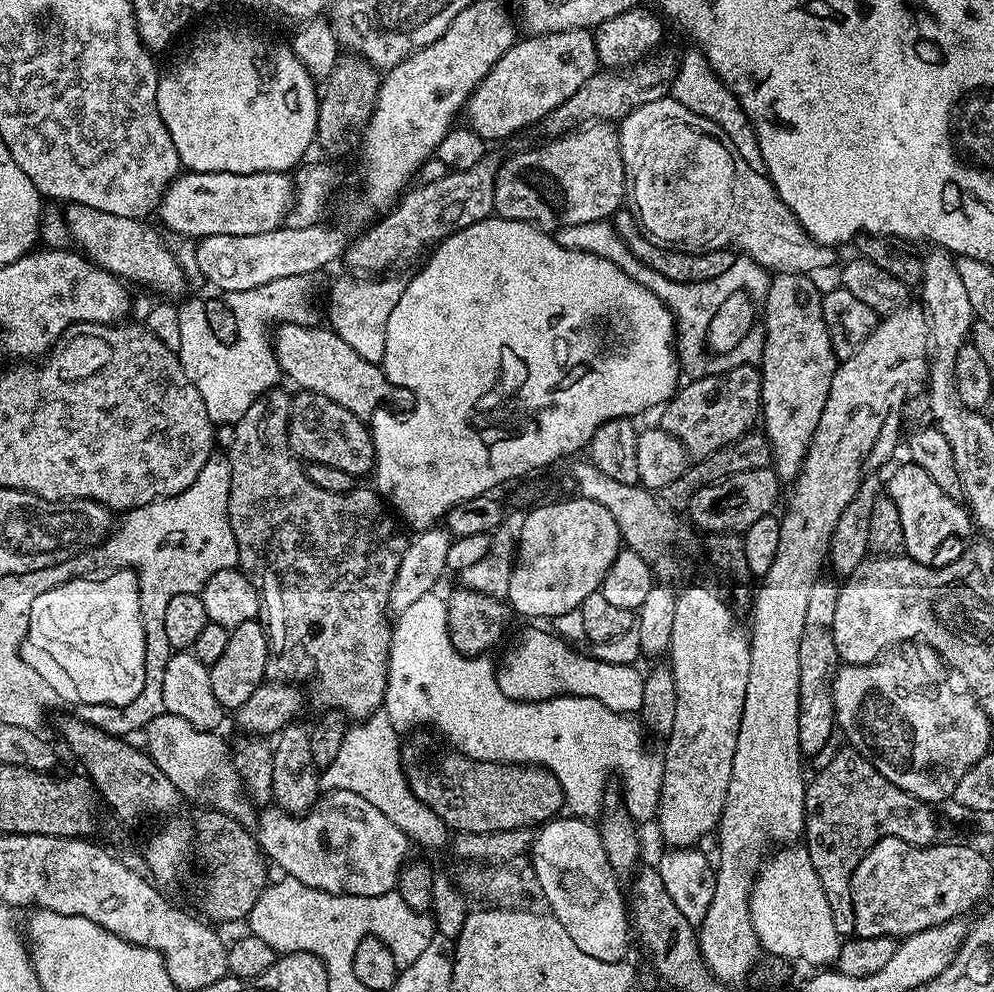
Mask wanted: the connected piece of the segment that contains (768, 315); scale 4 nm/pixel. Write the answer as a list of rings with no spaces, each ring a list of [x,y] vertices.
[[[803,272],[775,273],[762,305],[764,348],[758,361],[762,432],[771,448],[771,467],[784,482],[795,480],[800,472],[838,363],[822,318],[822,292],[812,280]]]

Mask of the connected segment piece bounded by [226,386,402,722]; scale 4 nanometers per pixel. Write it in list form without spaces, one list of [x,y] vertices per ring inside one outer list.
[[[276,386],[257,398],[231,429],[231,432],[233,431],[232,445],[226,449],[232,471],[230,494],[228,495],[230,530],[234,534],[240,553],[248,555],[249,552],[252,555],[253,566],[260,568],[258,591],[262,597],[263,615],[265,617],[268,615],[268,620],[266,619],[268,661],[264,671],[265,677],[272,682],[313,680],[316,683],[316,700],[321,704],[321,709],[342,712],[349,721],[359,722],[365,720],[367,716],[372,716],[384,703],[384,691],[388,681],[388,651],[392,641],[390,594],[400,565],[400,560],[396,557],[396,540],[402,535],[402,532],[400,528],[396,528],[397,521],[390,515],[380,493],[371,487],[368,489],[356,486],[351,492],[331,492],[325,488],[314,486],[314,482],[310,482],[305,465],[297,459],[288,444],[288,415],[292,409],[292,396],[284,393],[281,388]]]

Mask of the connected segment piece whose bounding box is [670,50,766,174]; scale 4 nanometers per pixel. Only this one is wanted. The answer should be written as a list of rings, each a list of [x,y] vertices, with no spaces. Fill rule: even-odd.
[[[698,50],[686,53],[681,64],[677,65],[675,78],[670,85],[672,98],[692,110],[700,117],[708,118],[719,126],[736,153],[752,170],[766,174],[765,162],[762,161],[761,150],[758,149],[757,136],[753,132],[748,115],[742,110],[741,104],[733,93],[713,73],[708,60]]]

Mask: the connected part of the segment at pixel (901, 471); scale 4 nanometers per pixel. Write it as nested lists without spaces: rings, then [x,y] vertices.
[[[905,462],[901,468],[893,470],[888,480],[887,499],[898,510],[896,521],[902,530],[904,552],[920,564],[935,565],[936,555],[947,540],[973,531],[974,525],[967,507],[957,497],[944,492],[942,486],[938,486],[938,482],[934,482],[934,478],[930,478],[930,474],[926,474],[926,470],[917,464]]]

